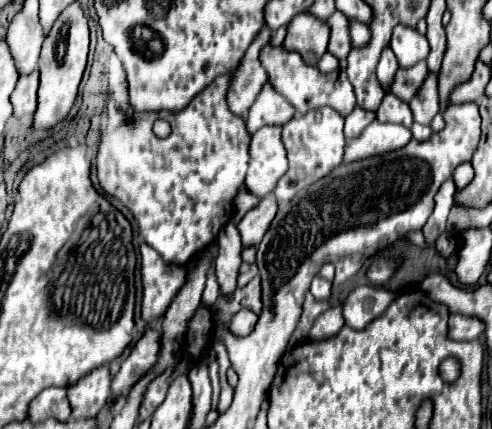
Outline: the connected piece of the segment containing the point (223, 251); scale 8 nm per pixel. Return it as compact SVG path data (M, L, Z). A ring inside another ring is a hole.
M228 223L220 235L218 235L218 257L214 263L218 283L222 287L224 295L232 295L236 289L236 277L238 277L238 267L242 263L242 243L240 243L240 233L234 223Z

